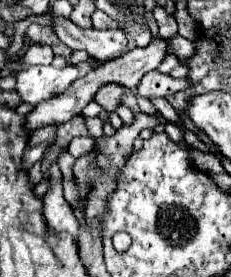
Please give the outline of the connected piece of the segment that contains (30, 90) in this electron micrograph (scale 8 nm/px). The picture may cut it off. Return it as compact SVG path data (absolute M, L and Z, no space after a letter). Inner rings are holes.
M30 66L18 72L16 90L22 100L31 105L60 96L78 78L76 66L66 66L62 70L54 66Z

